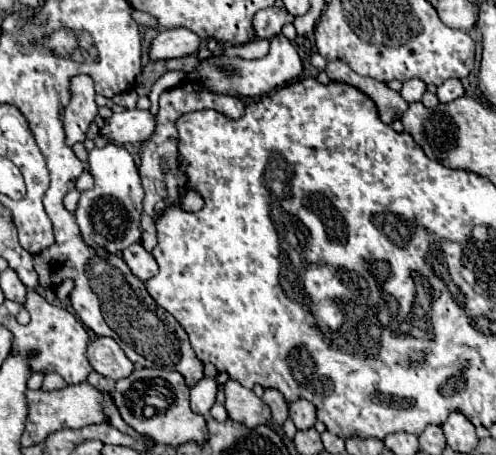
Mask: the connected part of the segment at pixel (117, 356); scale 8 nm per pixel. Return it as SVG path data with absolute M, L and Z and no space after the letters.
M97 337L87 349L87 359L97 373L115 381L129 377L133 371L133 363L111 337Z

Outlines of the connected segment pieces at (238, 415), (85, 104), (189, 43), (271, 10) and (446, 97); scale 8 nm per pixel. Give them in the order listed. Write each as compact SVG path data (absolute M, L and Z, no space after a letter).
M227 381L225 383L225 407L229 411L229 417L247 425L255 427L261 423L271 421L271 411L269 407L247 387L243 387L237 381Z
M79 75L71 79L71 103L65 107L63 123L67 145L83 143L87 139L89 125L97 119L97 103L93 79L89 75Z
M173 27L159 31L157 37L151 43L149 59L159 61L159 59L173 59L173 57L185 57L191 55L199 49L201 37L195 35L187 27Z
M267 7L263 11L259 11L253 17L253 29L255 29L255 37L259 39L271 39L275 35L281 33L281 27L285 23L291 23L293 17L287 13L287 9L277 9L277 7Z
M451 79L451 81L445 81L439 89L437 89L437 99L441 103L449 103L449 101L455 101L457 97L463 97L463 85L459 79Z

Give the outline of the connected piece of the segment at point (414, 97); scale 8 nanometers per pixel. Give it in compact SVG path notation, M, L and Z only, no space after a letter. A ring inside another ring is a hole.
M409 79L403 83L401 87L401 97L407 101L407 103L415 103L415 101L421 101L421 95L425 91L425 83L419 81L419 79Z

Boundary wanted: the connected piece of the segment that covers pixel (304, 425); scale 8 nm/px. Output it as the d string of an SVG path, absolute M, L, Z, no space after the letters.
M297 399L295 403L289 405L289 417L293 419L295 427L301 431L307 431L309 427L315 425L317 421L317 413L315 413L315 405L309 403L307 399Z

